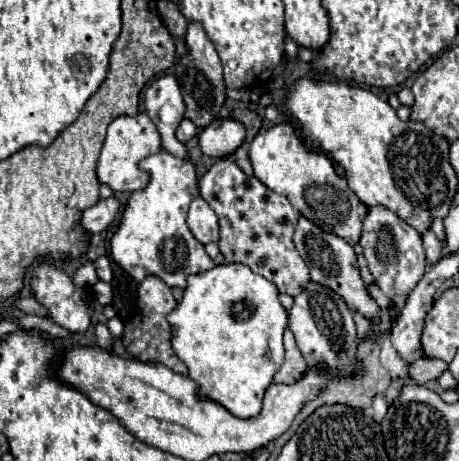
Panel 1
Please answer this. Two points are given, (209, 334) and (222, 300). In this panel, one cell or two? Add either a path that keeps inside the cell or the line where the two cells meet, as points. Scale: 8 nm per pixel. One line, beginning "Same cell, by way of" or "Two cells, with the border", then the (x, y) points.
Same cell, by way of (218, 317)

